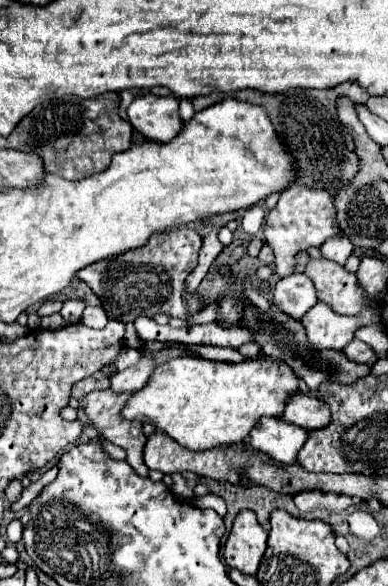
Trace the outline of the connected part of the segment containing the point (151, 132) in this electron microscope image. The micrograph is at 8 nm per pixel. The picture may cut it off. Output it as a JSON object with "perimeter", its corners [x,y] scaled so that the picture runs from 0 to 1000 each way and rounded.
{"perimeter":[[[369,162],[348,166],[327,186],[332,206],[348,224],[363,224],[384,241],[436,244],[472,220],[472,203],[461,200],[461,169]]]}

